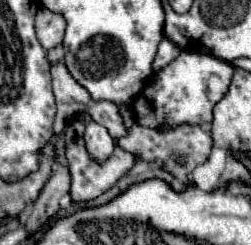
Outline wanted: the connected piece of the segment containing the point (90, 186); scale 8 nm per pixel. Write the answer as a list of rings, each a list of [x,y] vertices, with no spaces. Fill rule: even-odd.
[[[71,124],[65,128],[65,138],[67,138],[67,164],[69,164],[69,172],[71,172],[71,200],[73,202],[95,200],[97,196],[107,192],[121,176],[125,176],[131,170],[131,166],[135,164],[135,156],[125,152],[125,150],[121,150],[119,146],[115,146],[113,156],[107,162],[97,164],[95,160],[91,160],[87,156],[83,136],[75,128],[71,128]]]

